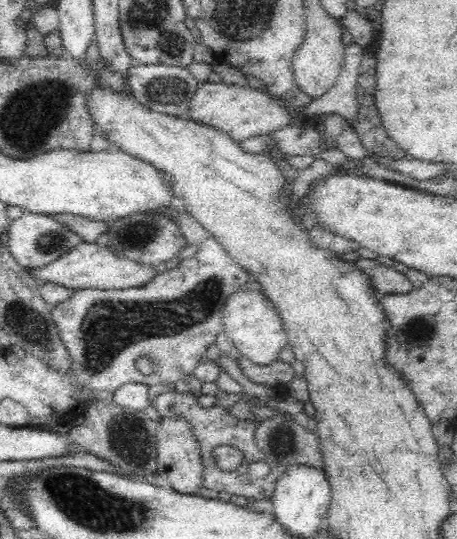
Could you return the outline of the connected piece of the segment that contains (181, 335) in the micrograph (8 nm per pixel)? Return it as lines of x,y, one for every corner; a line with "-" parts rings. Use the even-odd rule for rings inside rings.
213,236
204,240
200,245
200,248
192,259
188,258
183,260
174,269
162,272
158,274
156,278
152,278
148,284
142,288
126,288
126,289
113,289
113,290
99,290
99,289
85,289
76,290
66,300
51,307
52,318
57,328
58,334
60,335
63,345
68,349
68,355
70,355
70,361
72,361
72,369
69,376
71,380
75,380
79,386
85,386
87,390
108,390
114,392
120,386
130,383
139,382
140,384
173,384
180,380
182,376
190,374
196,366
201,362
201,358
206,355
208,348
211,344
215,344
216,335
223,331
221,323
222,312
226,301
232,295
241,290
241,287
251,280
250,274
246,269
240,267
227,253
226,250
215,240
-
138,358
150,358
151,362
155,365
152,374
142,374
136,369
136,360

